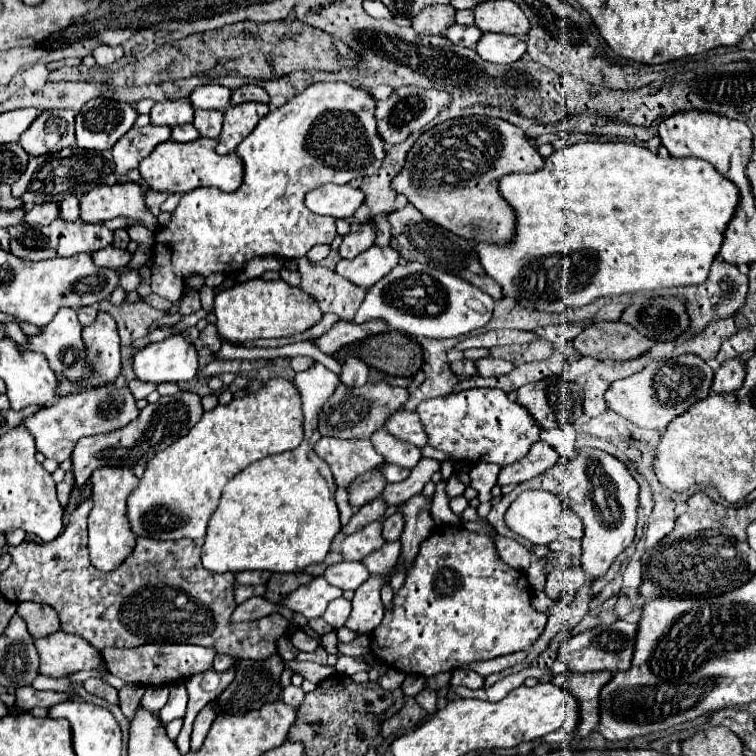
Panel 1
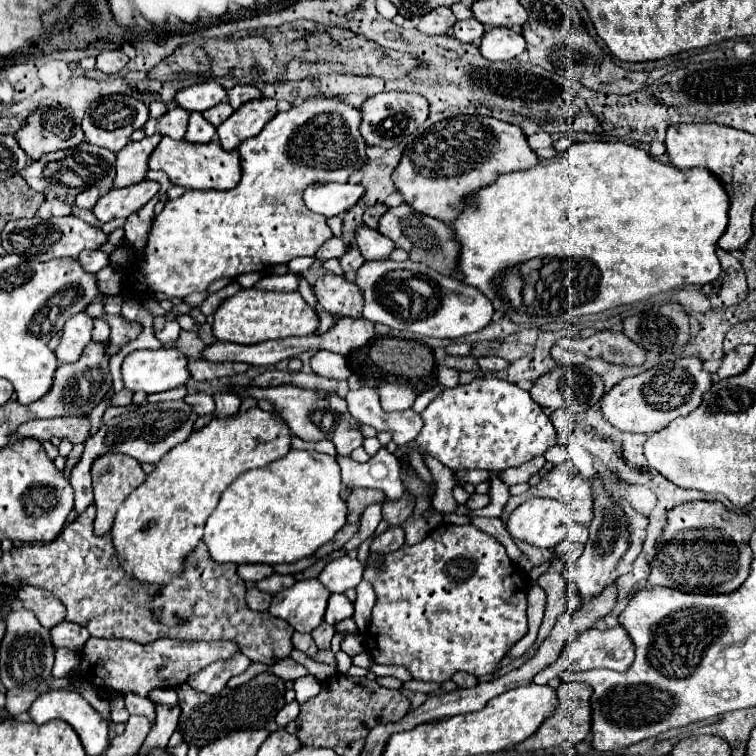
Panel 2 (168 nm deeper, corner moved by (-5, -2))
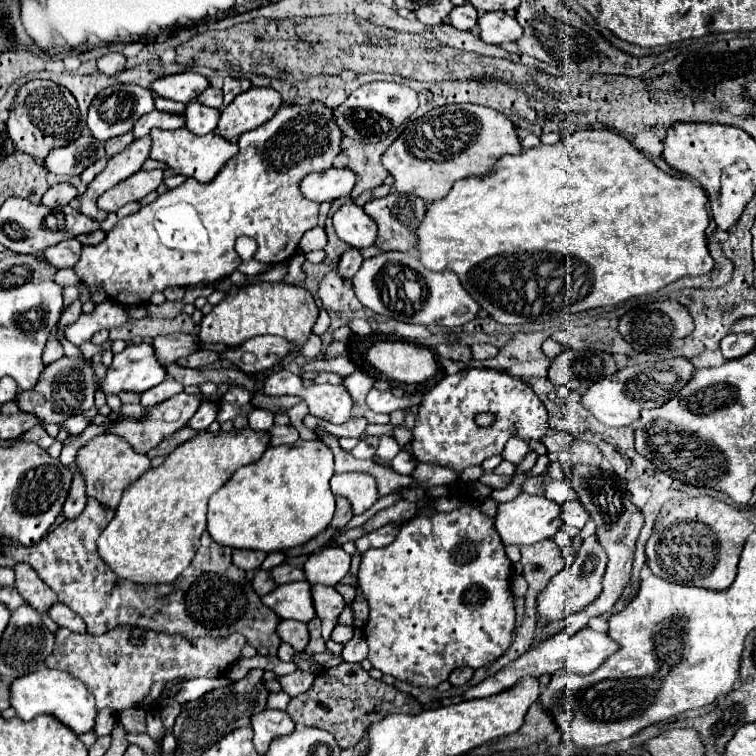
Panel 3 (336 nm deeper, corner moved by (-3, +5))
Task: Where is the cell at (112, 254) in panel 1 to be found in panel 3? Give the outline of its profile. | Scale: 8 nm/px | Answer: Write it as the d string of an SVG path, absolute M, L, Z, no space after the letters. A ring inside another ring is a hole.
M74 238L74 240L64 240L54 248L46 248L42 256L50 260L50 264L54 264L56 268L72 268L78 262L80 252L82 252L82 244Z

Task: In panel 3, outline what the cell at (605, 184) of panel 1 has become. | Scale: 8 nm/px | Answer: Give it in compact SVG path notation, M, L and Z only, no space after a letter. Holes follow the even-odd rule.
M584 130L584 132L574 132L568 138L552 146L540 144L540 146L522 150L516 156L510 156L510 154L502 156L496 160L494 168L482 178L470 176L470 178L462 178L454 182L446 198L426 204L426 214L420 220L420 226L414 230L414 236L416 236L416 250L418 250L420 262L432 272L442 272L442 270L456 272L464 290L496 322L500 324L542 324L546 320L560 318L562 314L574 314L574 312L600 308L600 306L615 306L634 296L652 294L682 276L702 276L710 272L714 268L714 260L708 254L706 234L704 234L710 222L706 204L708 204L708 196L694 180L676 178L676 176L670 176L658 170L654 162L642 156L624 136L610 132L610 130Z

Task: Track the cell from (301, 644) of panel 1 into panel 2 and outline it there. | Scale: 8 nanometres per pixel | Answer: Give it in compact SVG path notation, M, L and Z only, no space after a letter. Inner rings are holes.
M294 633L292 635L292 645L294 645L294 649L300 649L300 651L304 651L310 657L318 651L312 635L308 635L308 633Z

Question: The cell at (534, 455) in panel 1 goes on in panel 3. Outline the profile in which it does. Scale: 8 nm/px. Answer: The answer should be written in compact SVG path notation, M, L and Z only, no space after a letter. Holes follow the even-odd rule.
M548 432L546 434L546 438L542 438L542 444L546 446L546 450L548 452L564 452L564 450L568 450L570 448L570 444L572 444L572 436L570 436L570 432L566 434L566 432Z

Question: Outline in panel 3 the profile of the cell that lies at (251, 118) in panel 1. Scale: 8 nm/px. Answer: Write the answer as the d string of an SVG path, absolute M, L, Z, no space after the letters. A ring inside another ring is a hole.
M250 88L238 94L230 106L222 108L216 132L226 140L234 140L248 130L268 122L280 108L282 98L274 88Z

